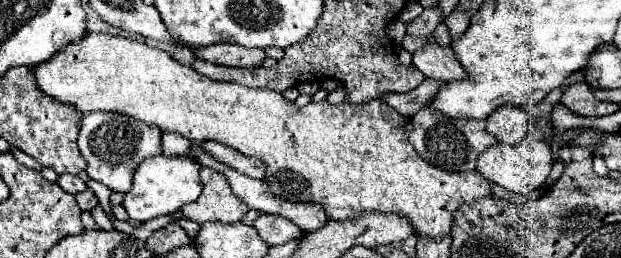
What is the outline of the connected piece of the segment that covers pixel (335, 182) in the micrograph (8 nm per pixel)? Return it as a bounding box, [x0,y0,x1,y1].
[36,33,490,237]

